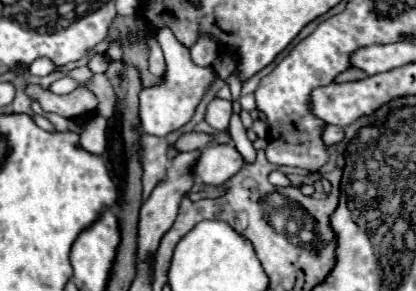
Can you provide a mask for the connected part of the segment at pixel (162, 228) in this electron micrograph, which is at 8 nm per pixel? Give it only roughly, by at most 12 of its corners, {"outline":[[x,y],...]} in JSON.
{"outline":[[200,151],[180,153],[144,201],[138,261],[154,265],[156,249],[174,225],[190,167]]}

